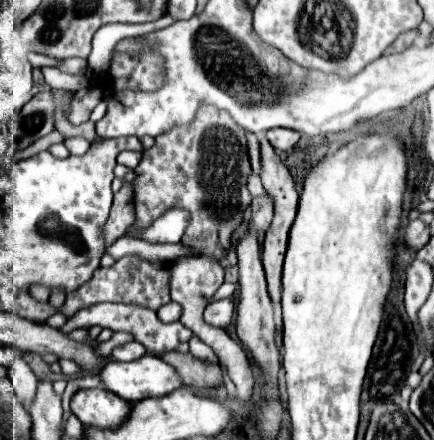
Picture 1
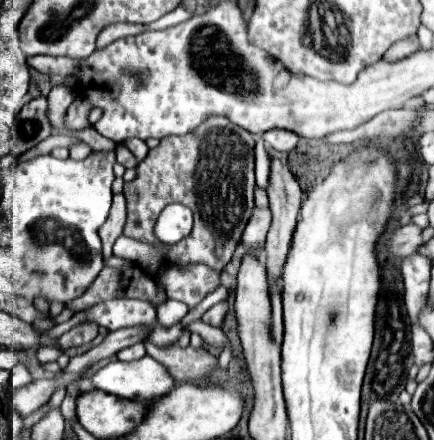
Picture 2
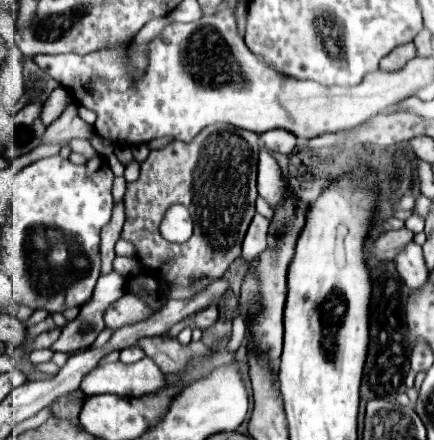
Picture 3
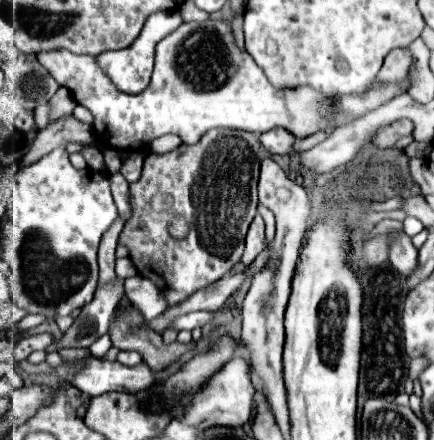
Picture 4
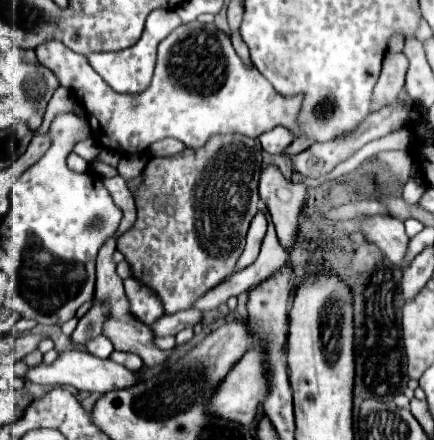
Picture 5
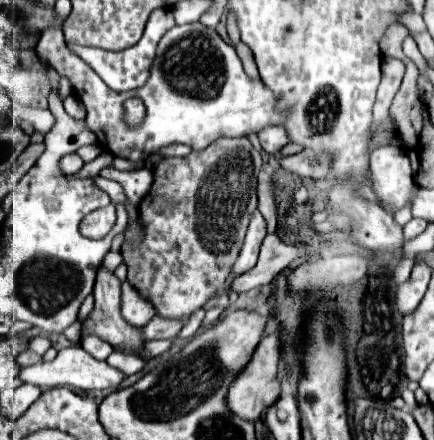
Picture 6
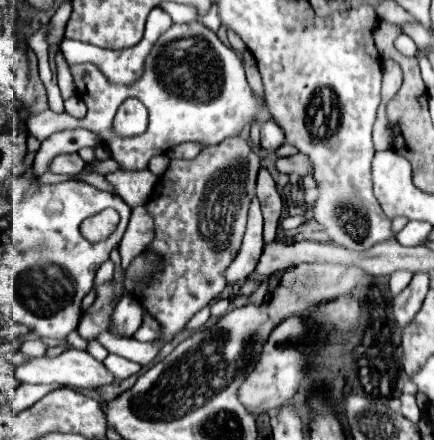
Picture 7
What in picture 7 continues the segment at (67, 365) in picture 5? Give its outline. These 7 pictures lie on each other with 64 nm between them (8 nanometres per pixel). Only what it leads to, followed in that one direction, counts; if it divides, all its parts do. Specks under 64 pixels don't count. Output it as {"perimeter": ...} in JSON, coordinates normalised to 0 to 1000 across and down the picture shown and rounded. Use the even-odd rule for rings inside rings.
{"perimeter":[[[152,791],[129,814],[111,814],[111,809],[74,814],[69,823],[37,836],[37,859],[46,868],[69,868],[69,873],[134,873],[166,882],[235,882],[235,877],[253,877],[267,864],[263,850],[235,823],[217,818],[203,800],[175,791]]]}

